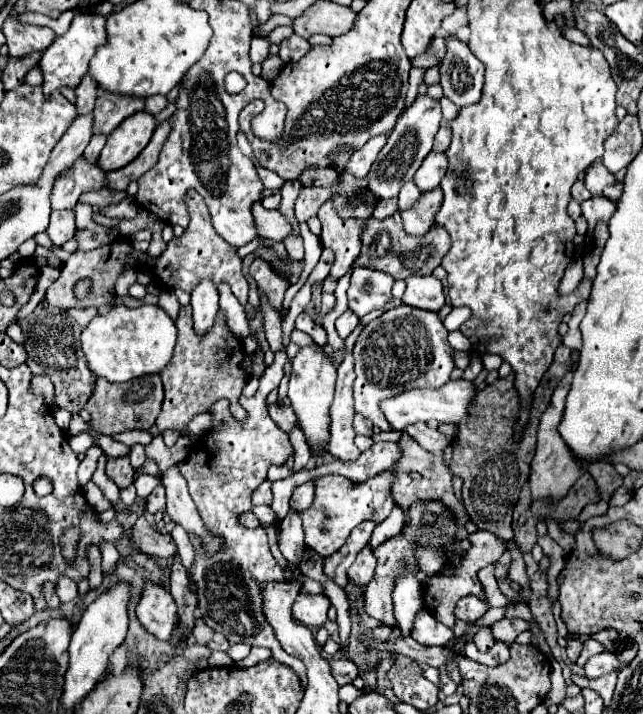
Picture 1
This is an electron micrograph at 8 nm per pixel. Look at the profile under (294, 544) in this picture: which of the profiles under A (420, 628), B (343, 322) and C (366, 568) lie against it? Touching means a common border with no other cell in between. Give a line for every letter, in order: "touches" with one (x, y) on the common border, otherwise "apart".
A: apart
B: apart
C: apart

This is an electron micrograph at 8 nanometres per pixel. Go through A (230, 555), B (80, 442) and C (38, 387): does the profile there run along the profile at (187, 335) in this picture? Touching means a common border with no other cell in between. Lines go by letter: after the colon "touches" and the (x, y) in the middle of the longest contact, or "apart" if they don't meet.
A: touches (219, 400)
B: apart
C: apart

